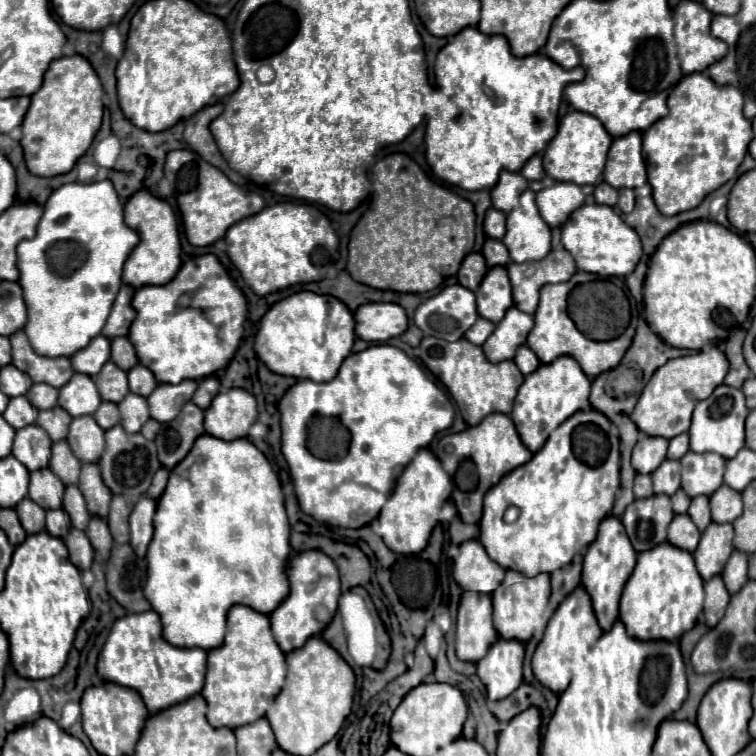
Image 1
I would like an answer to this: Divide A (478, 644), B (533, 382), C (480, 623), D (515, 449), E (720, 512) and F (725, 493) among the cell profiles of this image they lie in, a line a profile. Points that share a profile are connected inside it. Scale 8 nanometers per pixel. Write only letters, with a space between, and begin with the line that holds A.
A C
B
D
E F

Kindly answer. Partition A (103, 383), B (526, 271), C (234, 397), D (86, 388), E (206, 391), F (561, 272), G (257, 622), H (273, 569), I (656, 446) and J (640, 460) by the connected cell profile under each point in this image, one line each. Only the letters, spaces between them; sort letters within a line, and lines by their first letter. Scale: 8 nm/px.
A
B F
C
D
E
G
H
I J

